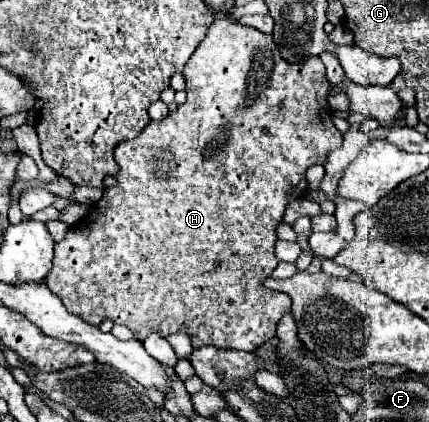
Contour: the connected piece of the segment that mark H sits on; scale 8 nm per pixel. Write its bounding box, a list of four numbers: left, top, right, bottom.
[44,17,342,351]

